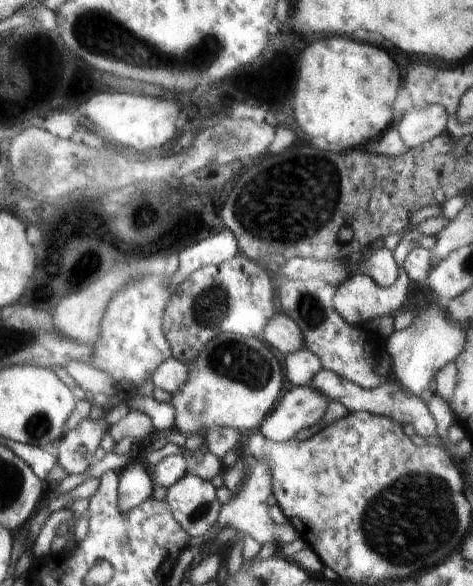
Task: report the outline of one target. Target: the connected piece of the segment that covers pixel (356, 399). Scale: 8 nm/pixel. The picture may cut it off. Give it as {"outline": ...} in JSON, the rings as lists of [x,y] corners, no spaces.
{"outline":[[[322,369],[310,382],[311,388],[319,390],[325,394],[329,401],[335,400],[341,402],[350,412],[366,411],[385,418],[389,417],[393,422],[404,427],[405,425],[413,426],[418,436],[428,440],[433,434],[436,434],[436,422],[428,410],[428,406],[423,402],[420,396],[405,394],[395,382],[383,383],[373,390],[359,387],[357,384],[340,378],[335,372]]]}

